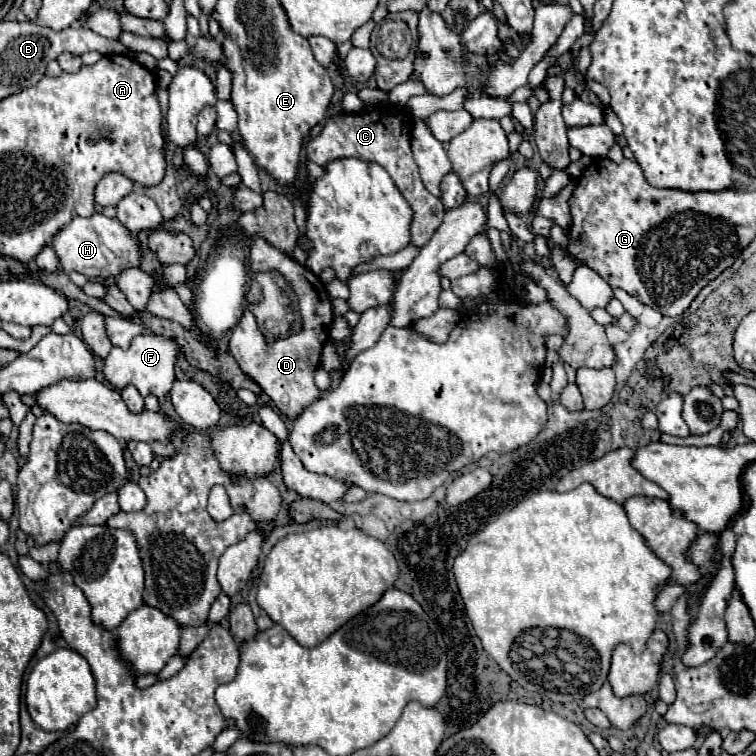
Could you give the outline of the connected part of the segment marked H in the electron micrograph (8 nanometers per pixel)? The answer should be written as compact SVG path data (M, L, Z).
M101 213L91 217L75 217L53 237L51 245L59 255L61 269L65 273L77 271L89 279L119 277L121 271L141 265L141 245L137 237L119 219L109 219Z

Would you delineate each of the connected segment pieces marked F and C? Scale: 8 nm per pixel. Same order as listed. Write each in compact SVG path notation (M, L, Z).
M143 333L131 341L129 349L119 349L119 347L111 349L103 365L103 375L115 389L123 389L123 385L133 383L143 397L147 395L165 397L173 387L175 363L181 353L183 353L183 347L175 339L155 335L155 333Z
M381 103L375 105L375 109L371 111L361 111L361 113L341 113L335 117L329 117L321 129L321 133L307 141L305 149L307 149L307 159L315 161L319 165L327 165L335 159L343 159L343 157L357 157L369 163L379 163L393 179L393 183L397 185L397 189L401 191L401 195L407 199L407 203L413 209L413 221L411 221L411 245L415 247L423 247L423 243L427 239L433 237L433 233L437 231L437 227L443 221L445 215L445 207L443 203L431 195L421 177L419 177L419 169L413 161L413 153L411 153L411 115L407 111L403 111L403 107L395 107L391 103Z

